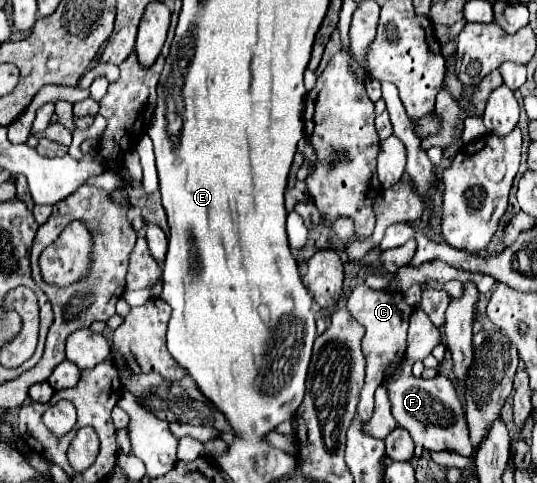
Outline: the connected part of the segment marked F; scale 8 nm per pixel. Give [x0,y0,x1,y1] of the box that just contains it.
[386,360,474,456]

